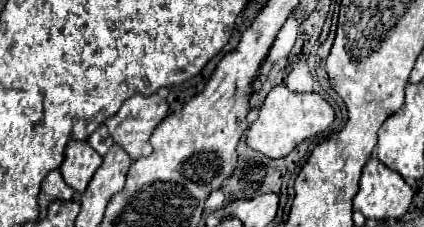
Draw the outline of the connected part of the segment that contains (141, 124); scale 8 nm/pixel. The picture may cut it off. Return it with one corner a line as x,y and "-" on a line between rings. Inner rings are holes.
158,94
152,96
132,96
128,98
120,112
104,122
114,144
122,146
132,160
152,154
150,134
168,114
168,102

